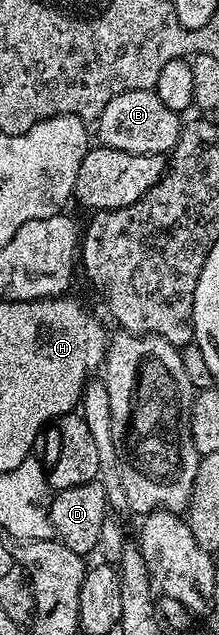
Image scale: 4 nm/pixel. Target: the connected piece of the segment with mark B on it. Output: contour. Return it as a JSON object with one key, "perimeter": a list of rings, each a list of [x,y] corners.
{"perimeter":[[[134,90],[115,96],[96,119],[98,141],[117,151],[133,152],[134,155],[167,154],[175,149],[183,127],[180,115],[165,108],[160,97],[152,90]]]}

